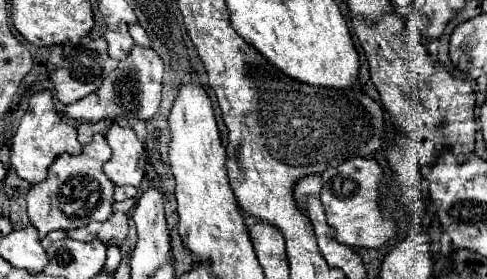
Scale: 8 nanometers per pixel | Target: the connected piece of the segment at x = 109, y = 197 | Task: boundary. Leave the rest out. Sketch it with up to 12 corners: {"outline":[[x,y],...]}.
{"outline":[[103,134],[59,154],[27,192],[39,236],[113,212]]}

